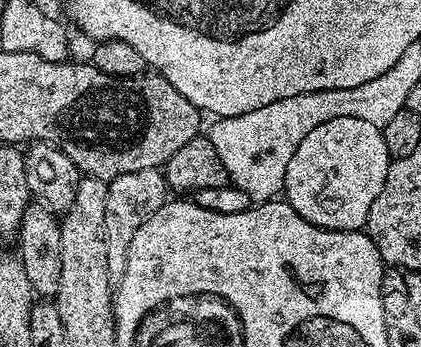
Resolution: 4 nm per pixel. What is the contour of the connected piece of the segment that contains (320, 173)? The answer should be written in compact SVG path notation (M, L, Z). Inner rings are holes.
M335 117L331 121L323 121L323 125L315 125L315 129L299 141L299 149L291 153L284 202L289 203L301 219L316 227L332 231L360 231L367 221L367 213L371 213L371 201L379 197L379 189L383 189L383 181L387 181L390 162L381 128L371 125L371 121L359 121L359 117Z

